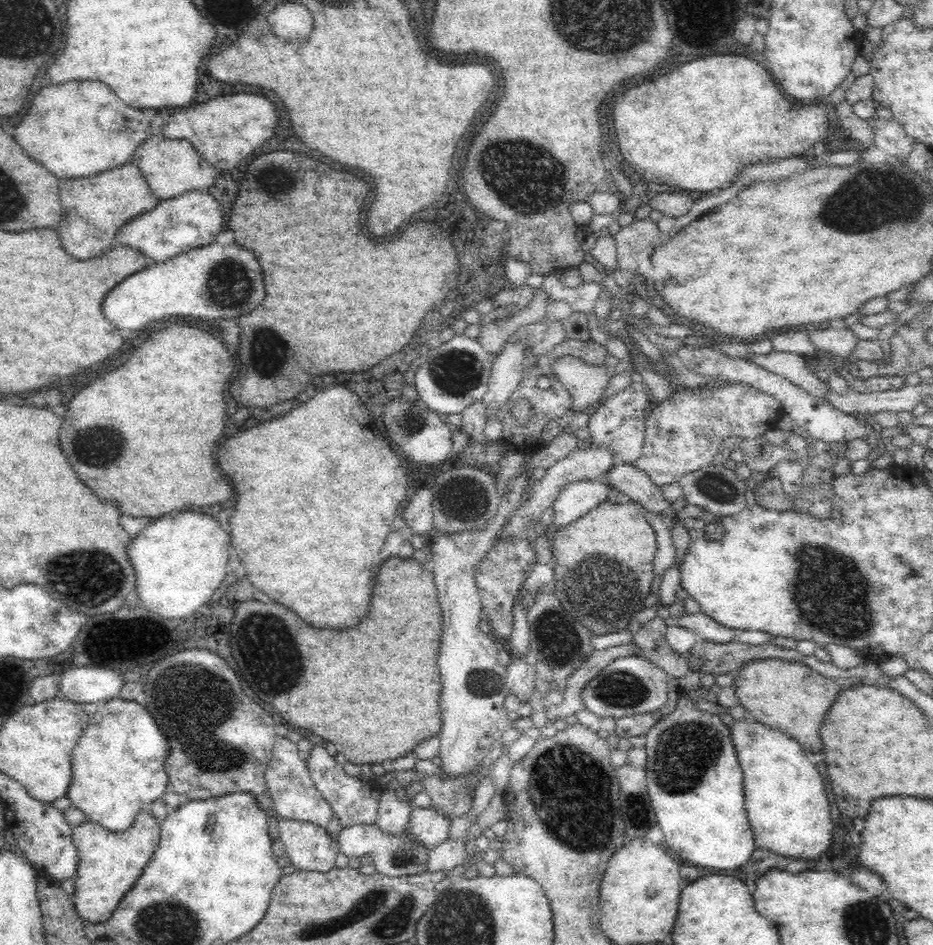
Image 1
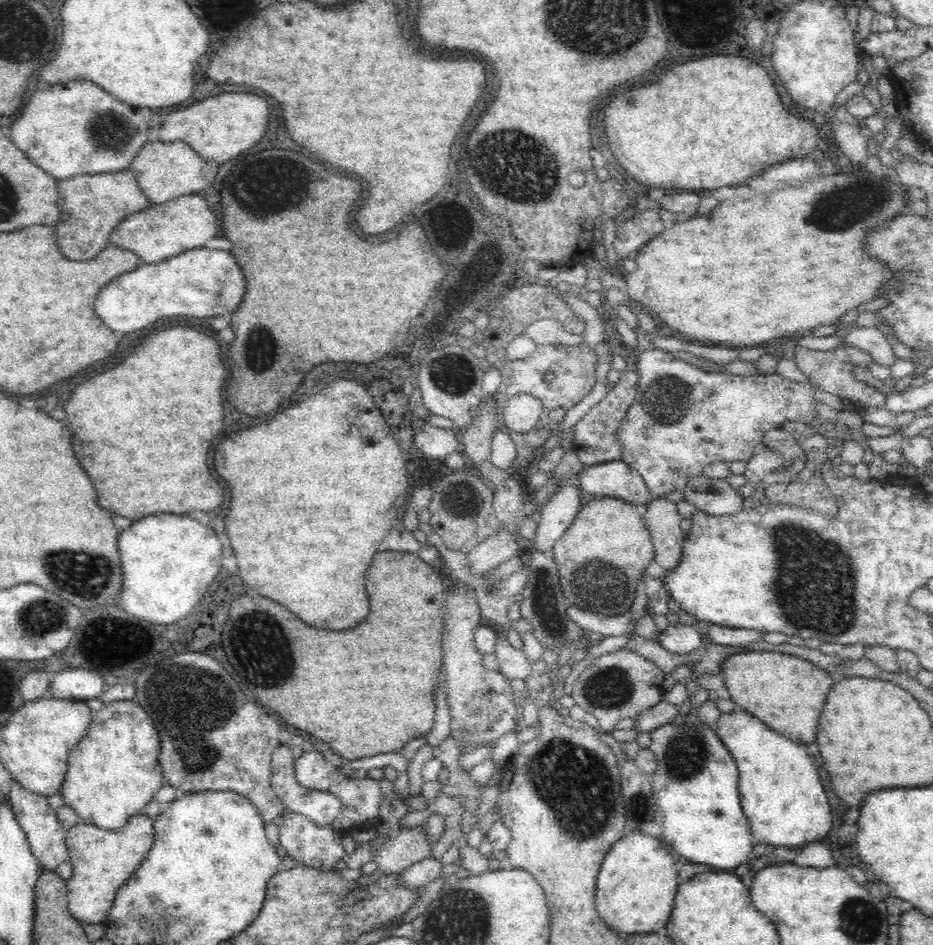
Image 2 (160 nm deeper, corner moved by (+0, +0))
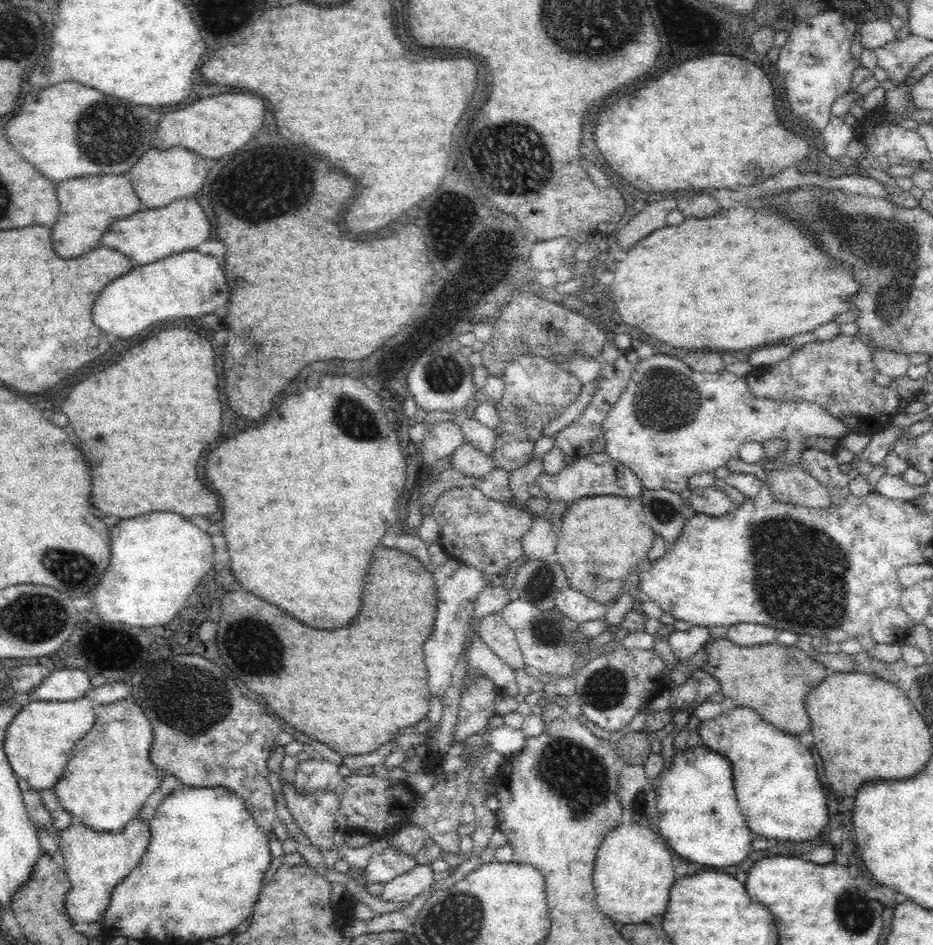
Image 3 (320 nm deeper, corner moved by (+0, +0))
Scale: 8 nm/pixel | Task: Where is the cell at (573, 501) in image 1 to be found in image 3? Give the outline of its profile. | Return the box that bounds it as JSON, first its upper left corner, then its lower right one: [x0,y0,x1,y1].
[523,516,559,560]

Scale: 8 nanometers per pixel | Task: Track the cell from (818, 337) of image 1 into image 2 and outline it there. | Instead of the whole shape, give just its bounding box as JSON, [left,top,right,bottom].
[843,326,898,368]

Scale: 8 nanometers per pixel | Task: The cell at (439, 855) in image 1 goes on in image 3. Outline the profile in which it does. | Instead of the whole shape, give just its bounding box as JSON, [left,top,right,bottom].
[378,864,437,903]

